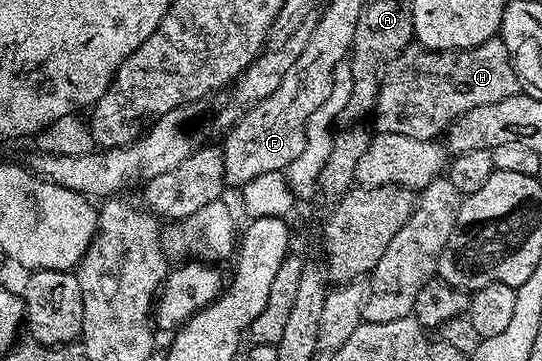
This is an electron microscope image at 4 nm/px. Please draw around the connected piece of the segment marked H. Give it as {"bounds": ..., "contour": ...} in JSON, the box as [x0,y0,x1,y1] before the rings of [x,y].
{"bounds":[374,38,519,140],"contour":[[[499,38],[454,52],[431,52],[428,48],[409,46],[389,64],[380,81],[374,128],[376,132],[406,134],[406,138],[436,140],[443,137],[448,125],[466,114],[466,110],[502,102],[502,98],[519,92],[512,53]]]}

